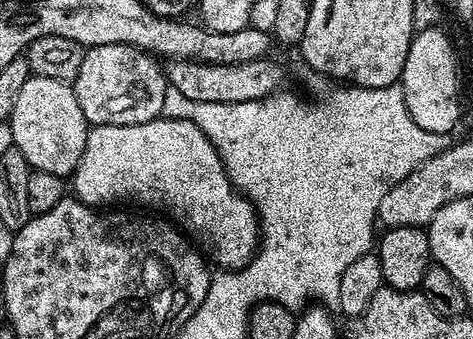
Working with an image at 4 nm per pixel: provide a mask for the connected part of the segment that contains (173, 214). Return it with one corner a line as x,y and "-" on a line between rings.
160,116
152,122
132,126
91,126
73,181
74,197
87,206
107,208
110,202
144,202
147,206
160,206
168,219
174,220
184,231
191,230
194,245
212,263
215,261
216,267
224,270
240,270
246,266
258,247
259,217
255,215
255,207
235,189
235,183
227,179
215,145
189,120

